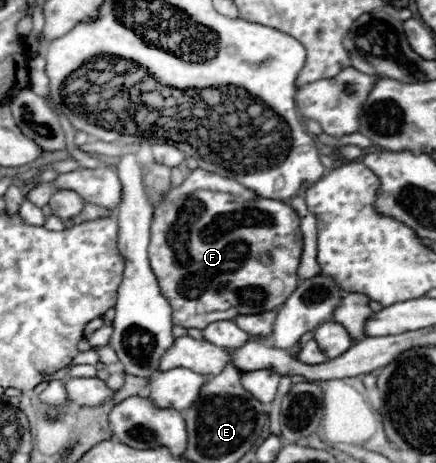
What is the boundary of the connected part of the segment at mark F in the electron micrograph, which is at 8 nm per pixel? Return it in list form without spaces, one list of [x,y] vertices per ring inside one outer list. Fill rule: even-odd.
[[[189,184],[173,188],[167,194],[167,198],[159,206],[155,206],[153,224],[151,224],[151,244],[149,244],[149,262],[151,262],[151,268],[157,276],[157,280],[159,280],[163,296],[169,300],[169,304],[173,308],[173,324],[183,326],[183,328],[195,328],[195,320],[193,320],[195,314],[225,310],[225,308],[231,308],[231,306],[237,306],[241,314],[259,314],[259,312],[267,312],[267,310],[277,310],[299,284],[297,266],[299,266],[303,242],[297,234],[297,222],[299,222],[297,212],[291,206],[287,206],[281,200],[259,198],[249,190],[245,190],[243,196],[233,196],[229,192],[217,192],[217,190],[193,190],[193,192],[189,192]]]

